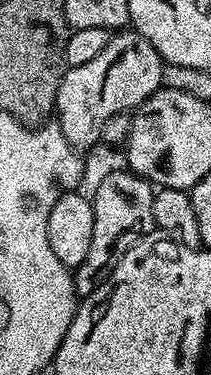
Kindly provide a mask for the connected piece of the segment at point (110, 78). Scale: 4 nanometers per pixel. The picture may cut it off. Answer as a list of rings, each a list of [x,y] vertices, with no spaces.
[[[133,29],[111,34],[108,45],[79,67],[71,67],[58,87],[56,122],[71,147],[83,149],[101,140],[104,121],[121,111],[137,109],[164,83],[164,60],[155,47]]]

